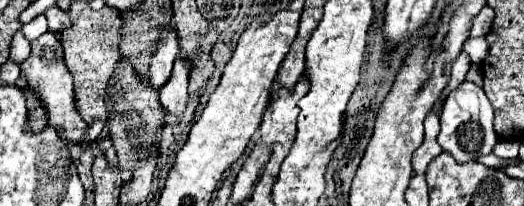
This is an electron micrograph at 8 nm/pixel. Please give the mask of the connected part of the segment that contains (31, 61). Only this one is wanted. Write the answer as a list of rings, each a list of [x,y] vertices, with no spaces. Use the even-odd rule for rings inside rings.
[[[46,32],[40,38],[36,38],[32,42],[32,52],[30,56],[22,62],[20,66],[20,76],[24,76],[28,80],[28,88],[30,92],[42,102],[42,106],[46,108],[46,116],[48,116],[48,126],[52,126],[60,138],[64,142],[76,144],[80,142],[86,132],[88,132],[88,124],[80,118],[80,114],[76,112],[76,98],[74,98],[74,86],[72,86],[72,74],[70,70],[64,66],[64,58],[62,58],[62,44],[60,40],[52,34]]]

